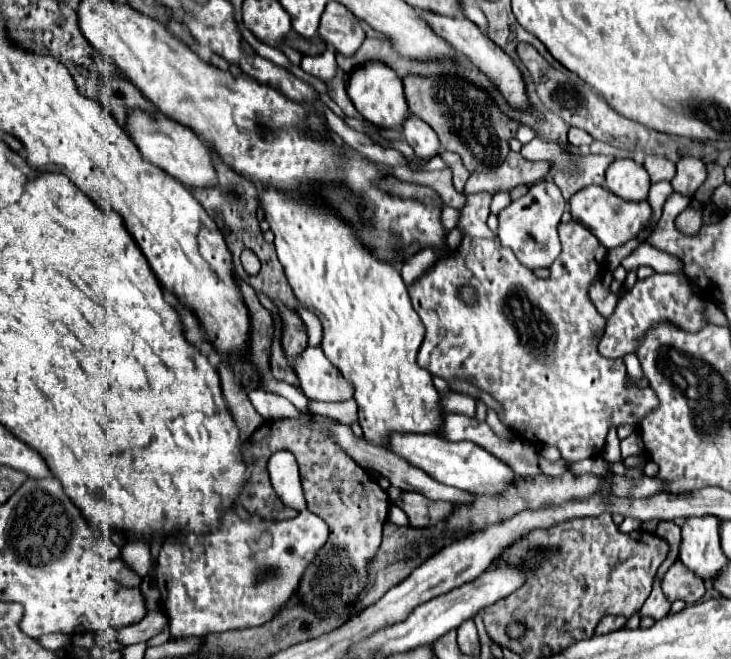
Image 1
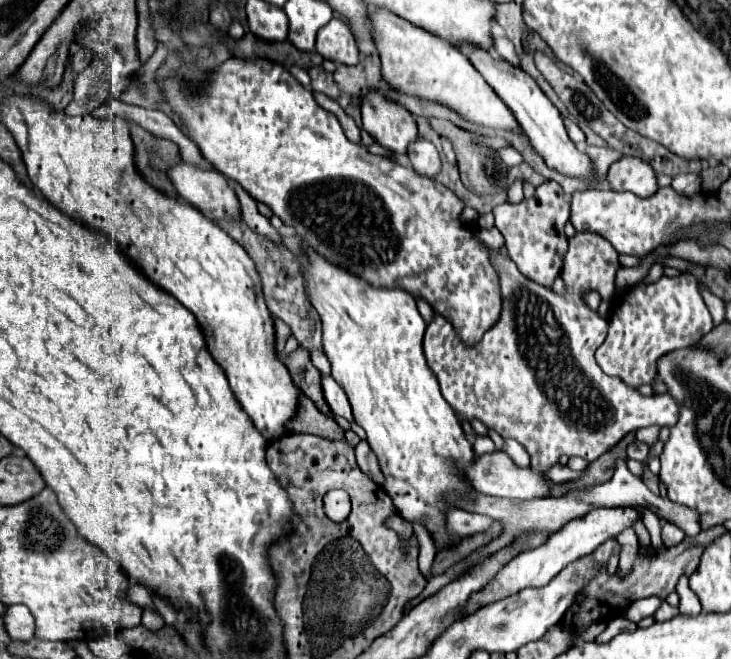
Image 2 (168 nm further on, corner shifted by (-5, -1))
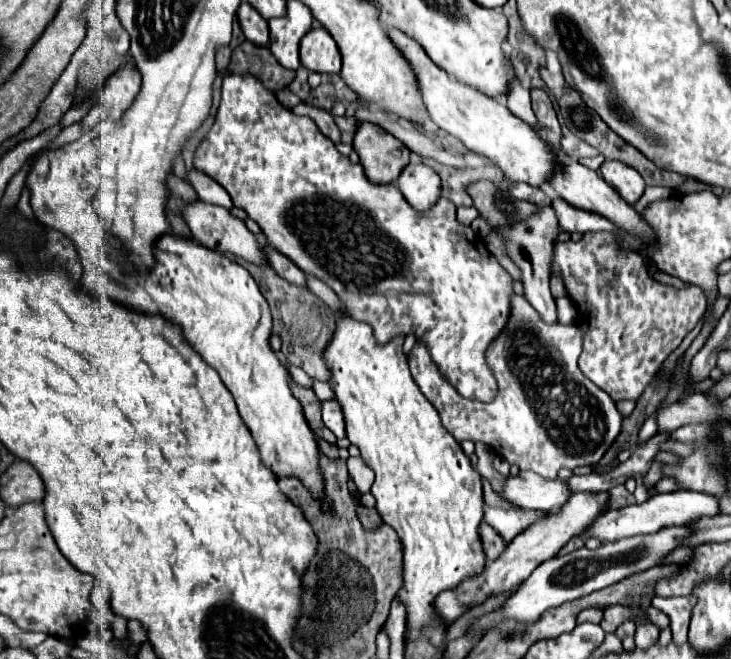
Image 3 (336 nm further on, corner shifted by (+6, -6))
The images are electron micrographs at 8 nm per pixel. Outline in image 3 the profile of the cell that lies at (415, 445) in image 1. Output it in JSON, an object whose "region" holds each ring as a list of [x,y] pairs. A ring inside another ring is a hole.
{"region":[[[519,472],[517,476],[507,476],[503,486],[503,498],[513,506],[527,510],[559,510],[571,496],[571,488],[565,480],[543,478],[533,472]]]}

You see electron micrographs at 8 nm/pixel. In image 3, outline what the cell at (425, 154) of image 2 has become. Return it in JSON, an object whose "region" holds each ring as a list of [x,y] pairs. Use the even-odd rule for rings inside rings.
{"region":[[[409,164],[401,172],[397,188],[405,196],[405,200],[419,212],[433,208],[441,196],[441,180],[437,172],[425,164]]]}

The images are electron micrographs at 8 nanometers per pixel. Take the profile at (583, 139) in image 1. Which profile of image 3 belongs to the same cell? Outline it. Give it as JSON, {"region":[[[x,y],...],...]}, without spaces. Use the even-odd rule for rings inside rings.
{"region":[[[531,88],[531,102],[533,102],[533,112],[535,112],[537,120],[559,138],[561,136],[561,128],[559,128],[557,114],[553,110],[553,104],[551,104],[549,96],[543,90],[539,90],[539,88]]]}

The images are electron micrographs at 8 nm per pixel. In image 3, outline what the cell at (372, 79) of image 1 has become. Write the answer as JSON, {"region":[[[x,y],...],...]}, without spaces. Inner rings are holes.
{"region":[[[371,122],[359,124],[353,150],[359,154],[365,174],[373,184],[397,182],[411,154],[397,138]]]}

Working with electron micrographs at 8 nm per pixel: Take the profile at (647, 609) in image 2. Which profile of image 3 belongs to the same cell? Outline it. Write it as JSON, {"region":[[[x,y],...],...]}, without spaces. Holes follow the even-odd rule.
{"region":[[[685,596],[685,598],[653,598],[653,606],[659,608],[661,612],[665,612],[669,616],[669,620],[673,622],[673,640],[675,642],[683,642],[687,640],[687,628],[689,628],[689,618],[691,618],[691,610],[695,606],[697,598],[695,596]]]}

